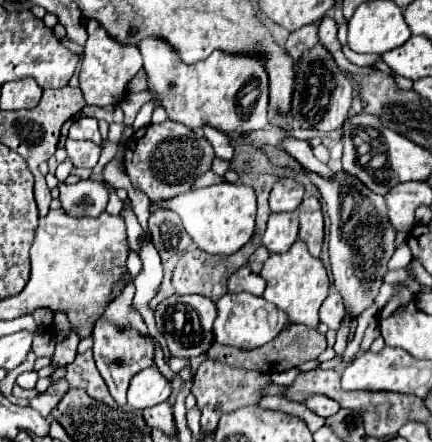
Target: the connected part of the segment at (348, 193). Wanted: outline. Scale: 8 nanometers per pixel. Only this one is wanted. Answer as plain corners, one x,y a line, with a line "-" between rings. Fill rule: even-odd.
308,171
304,173
312,179
326,201
328,217
332,221
328,251
334,287
342,295
350,319
356,319
362,315
362,311
374,305
384,275
388,273
388,261
396,251
396,229
388,219
384,197
368,191
368,187
364,187
358,179
352,179
352,175
344,175
344,171
340,171
336,179
320,179
-
364,237
368,237
368,241
364,241

